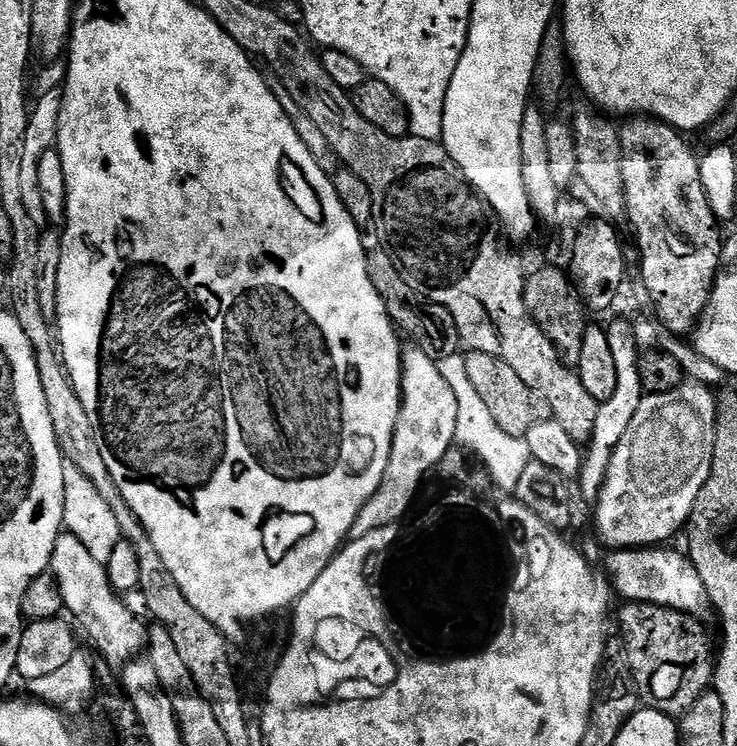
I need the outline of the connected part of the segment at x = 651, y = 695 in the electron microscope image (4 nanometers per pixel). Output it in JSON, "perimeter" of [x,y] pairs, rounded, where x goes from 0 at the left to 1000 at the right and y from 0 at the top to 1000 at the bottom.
{"perimeter":[[[852,807],[845,814],[841,853],[852,883],[851,899],[872,948],[913,962],[927,960],[954,928],[962,926],[969,899],[969,863],[955,854],[954,845],[944,838],[948,835],[928,820],[891,810]]]}

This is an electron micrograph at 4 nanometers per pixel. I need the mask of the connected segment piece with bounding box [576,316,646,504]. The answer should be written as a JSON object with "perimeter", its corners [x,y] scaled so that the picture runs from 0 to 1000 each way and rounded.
{"perimeter":[[[847,425],[834,426],[836,429],[830,430],[828,437],[824,436],[822,448],[826,454],[828,469],[832,471],[833,487],[837,488],[837,521],[833,523],[833,532],[814,542],[806,576],[788,618],[787,637],[782,643],[786,664],[788,660],[791,668],[798,670],[801,676],[807,674],[810,666],[814,665],[815,651],[820,650],[832,603],[853,576],[855,567],[877,529],[867,489],[871,475],[864,461],[860,440]]]}

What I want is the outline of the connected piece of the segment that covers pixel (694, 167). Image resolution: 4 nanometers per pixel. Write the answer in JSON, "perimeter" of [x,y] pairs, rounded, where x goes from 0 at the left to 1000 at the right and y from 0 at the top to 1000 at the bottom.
{"perimeter":[[[871,154],[853,160],[848,166],[852,168],[841,172],[841,192],[847,194],[847,260],[852,265],[851,294],[858,295],[863,322],[868,326],[870,373],[886,401],[891,426],[902,441],[917,450],[928,450],[932,445],[935,449],[961,408],[972,365],[977,361],[978,302],[961,257],[953,249],[950,209],[939,205],[938,196],[927,188],[929,184],[897,161]]]}

